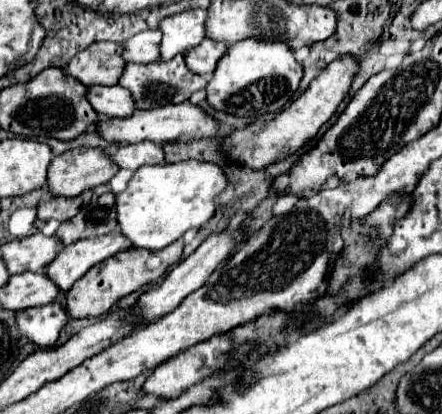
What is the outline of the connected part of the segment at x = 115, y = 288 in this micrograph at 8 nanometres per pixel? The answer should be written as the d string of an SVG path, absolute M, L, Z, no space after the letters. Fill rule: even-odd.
M183 240L173 242L171 246L167 246L167 250L159 250L159 254L151 254L151 250L125 250L115 254L109 260L103 260L99 264L95 264L79 282L75 282L75 286L65 294L67 304L65 304L65 312L69 314L69 318L101 318L103 314L107 314L115 302L139 288L143 288L145 284L157 282L171 264L179 262L183 252Z

